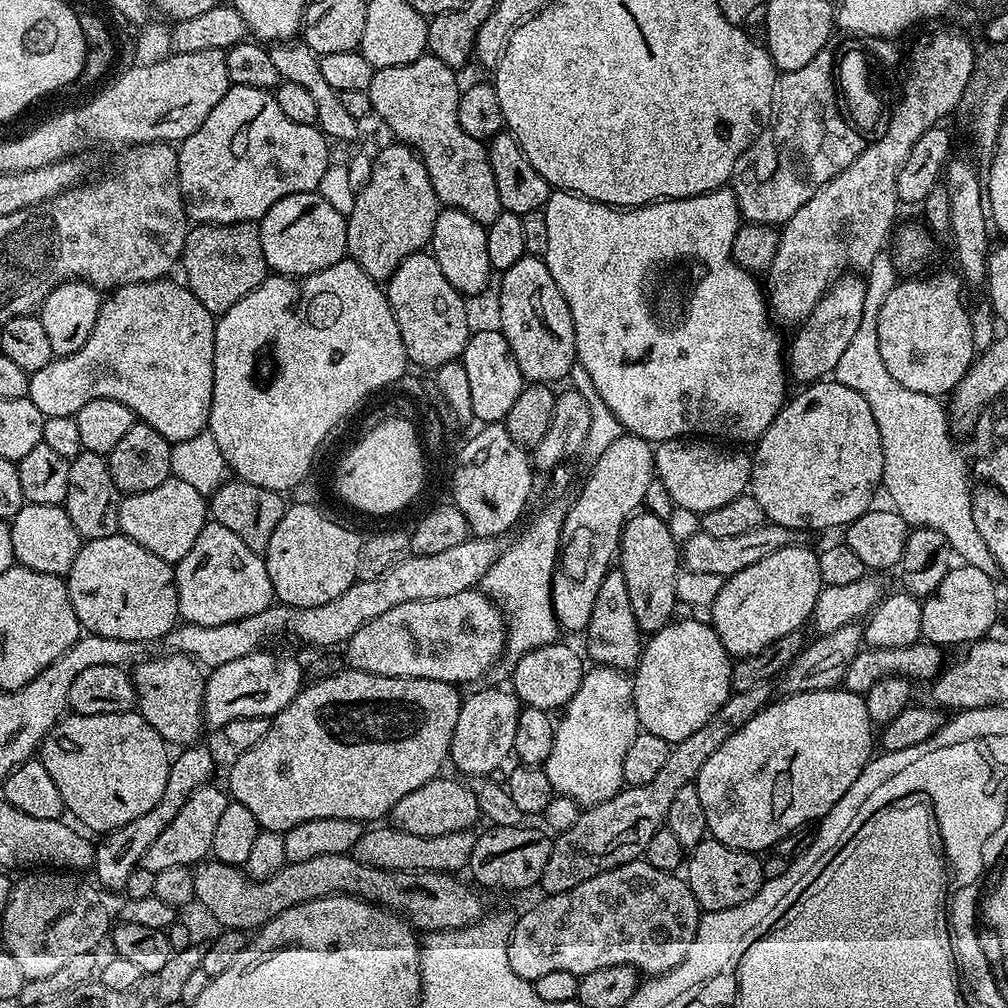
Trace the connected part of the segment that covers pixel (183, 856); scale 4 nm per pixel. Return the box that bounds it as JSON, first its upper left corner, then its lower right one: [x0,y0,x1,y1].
[142,787,230,873]

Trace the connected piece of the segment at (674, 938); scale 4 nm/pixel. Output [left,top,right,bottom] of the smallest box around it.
[508,858,702,982]

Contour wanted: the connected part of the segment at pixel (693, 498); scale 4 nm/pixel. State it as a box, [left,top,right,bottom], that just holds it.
[655,438,752,514]

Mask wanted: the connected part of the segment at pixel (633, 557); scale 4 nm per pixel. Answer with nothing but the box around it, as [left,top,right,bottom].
[618,510,682,634]

